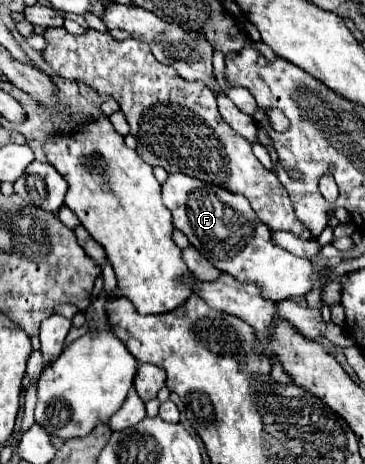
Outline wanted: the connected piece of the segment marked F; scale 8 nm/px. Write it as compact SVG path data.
M175 173L163 183L163 203L173 213L173 225L183 231L189 243L221 273L229 273L237 277L237 281L261 285L261 293L275 303L289 297L301 297L313 289L315 269L311 261L281 249L273 241L273 231L259 221L241 193L229 193L227 189Z

